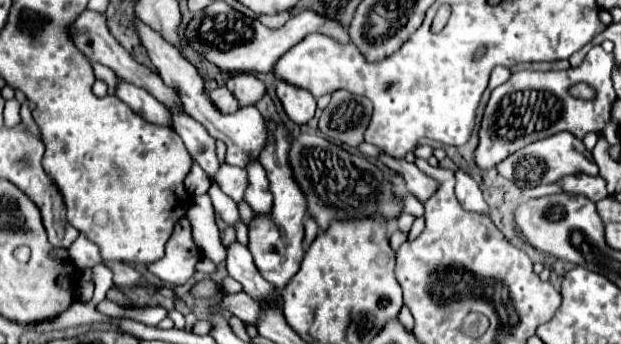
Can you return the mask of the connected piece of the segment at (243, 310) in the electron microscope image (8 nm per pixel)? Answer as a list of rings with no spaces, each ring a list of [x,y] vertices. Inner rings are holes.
[[[243,290],[237,294],[225,294],[219,304],[221,304],[221,308],[229,310],[243,322],[251,322],[251,324],[257,324],[257,314],[261,314],[261,304],[257,304],[257,302],[253,302],[253,298],[245,296]]]

